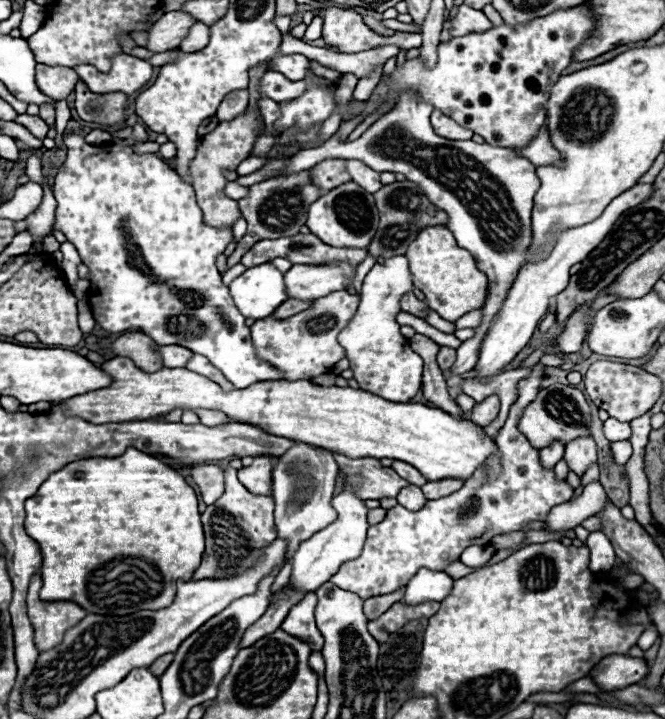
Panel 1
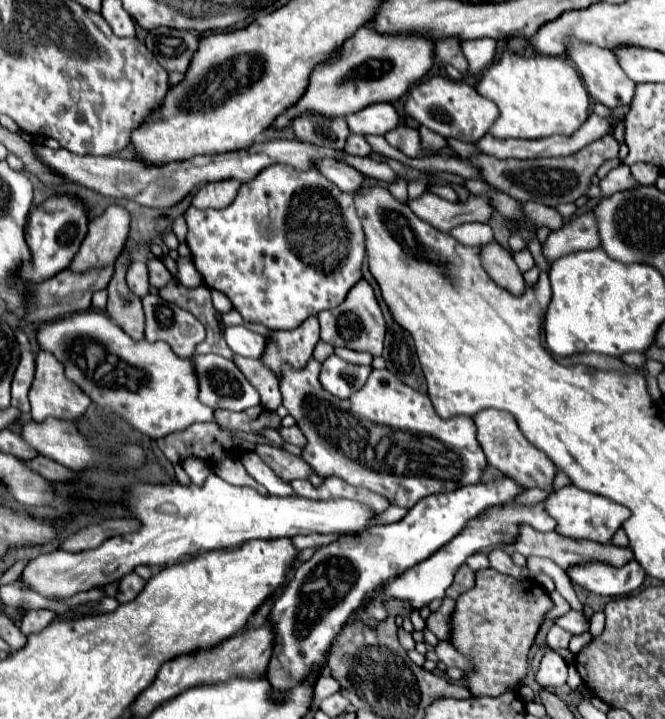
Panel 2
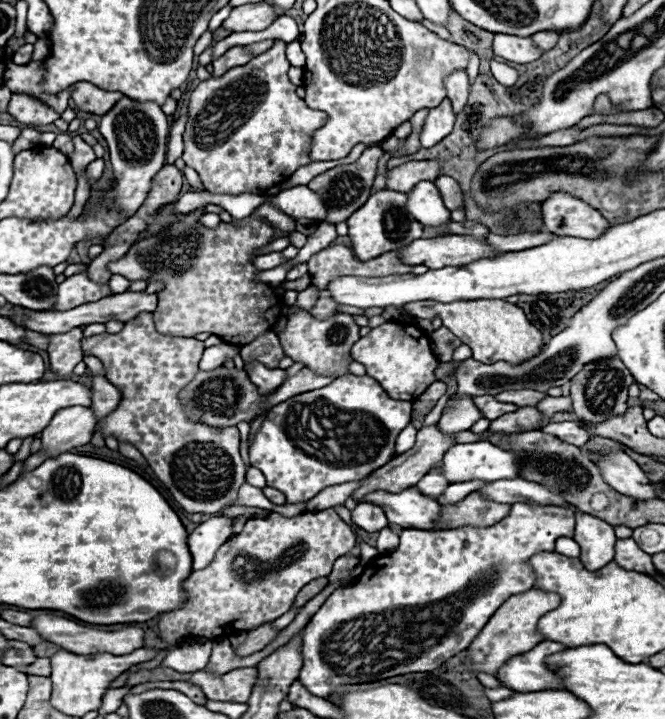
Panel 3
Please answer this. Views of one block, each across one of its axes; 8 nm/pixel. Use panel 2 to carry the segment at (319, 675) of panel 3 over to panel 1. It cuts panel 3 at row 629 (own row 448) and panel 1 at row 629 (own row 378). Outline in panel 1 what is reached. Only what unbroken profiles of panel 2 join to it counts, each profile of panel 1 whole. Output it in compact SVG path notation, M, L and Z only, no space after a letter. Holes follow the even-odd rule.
M310 592L300 604L296 604L288 612L286 620L282 622L282 630L288 632L290 636L296 636L298 640L304 640L312 652L322 650L324 646L324 638L314 622L314 608L316 608L316 594ZM396 602L382 616L368 622L368 632L380 644L384 644L390 638L390 634L398 632L402 626L406 626L408 622L418 620L418 618L434 616L434 612L438 608L440 608L440 602L422 602L422 604L416 604L416 606L406 606L402 602Z

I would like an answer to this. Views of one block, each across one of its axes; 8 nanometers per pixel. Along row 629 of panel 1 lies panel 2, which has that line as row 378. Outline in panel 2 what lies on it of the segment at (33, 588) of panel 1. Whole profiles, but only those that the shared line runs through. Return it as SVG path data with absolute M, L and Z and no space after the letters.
M38 350L38 354L36 354L36 374L34 374L34 382L30 386L28 398L32 404L32 418L36 422L42 422L50 416L62 418L62 420L74 420L74 418L82 416L86 412L86 408L92 404L92 400L80 390L80 386L72 384L72 380L68 380L64 376L64 364L60 364L56 360L56 356L52 356L50 352L44 352L44 350Z

